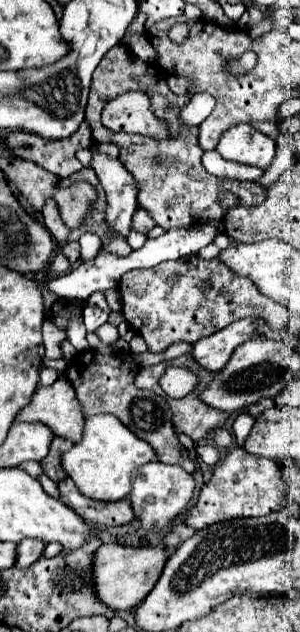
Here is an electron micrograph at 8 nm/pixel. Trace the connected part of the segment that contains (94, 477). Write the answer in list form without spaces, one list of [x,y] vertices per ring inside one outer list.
[[[92,415],[84,419],[82,441],[62,453],[60,463],[82,495],[96,501],[120,501],[130,493],[130,473],[154,459],[154,449],[114,419],[114,415]]]

